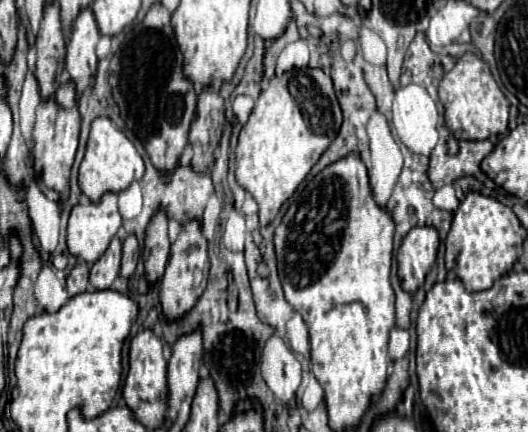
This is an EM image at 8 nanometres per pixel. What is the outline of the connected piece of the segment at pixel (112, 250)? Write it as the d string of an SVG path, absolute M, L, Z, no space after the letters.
M114 237L106 253L90 269L90 285L94 289L108 289L114 283L120 271L120 257L122 257L122 243L118 237Z

